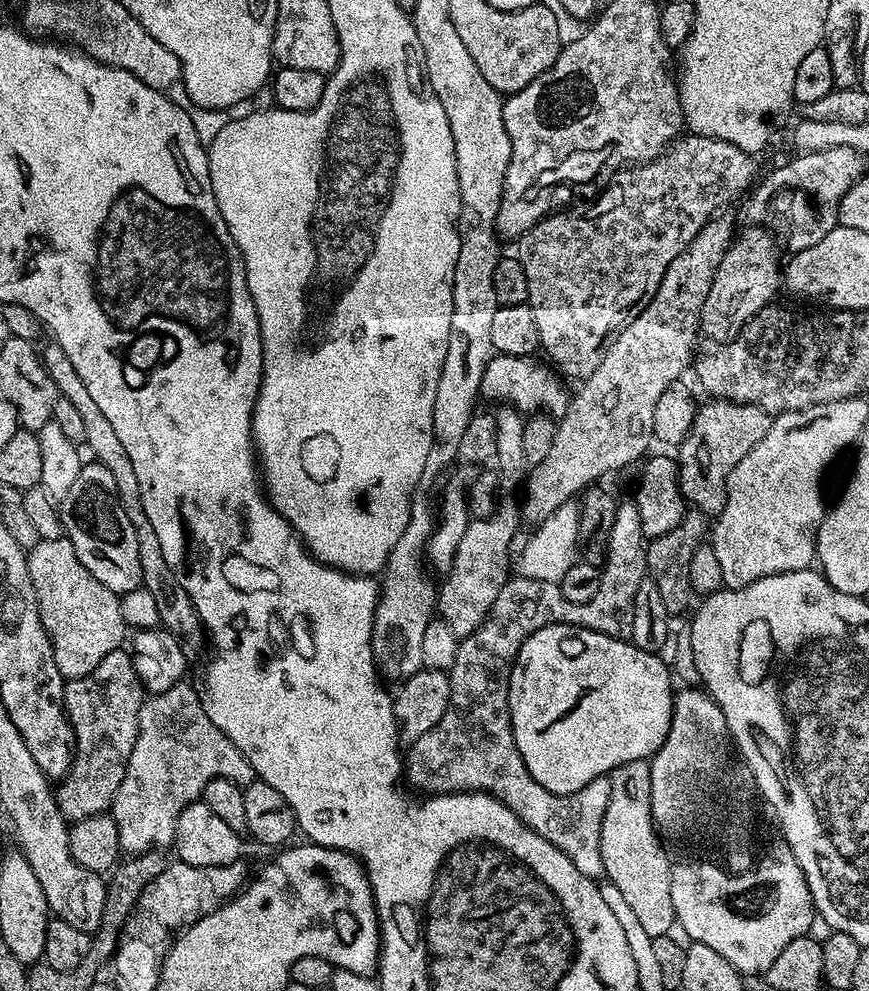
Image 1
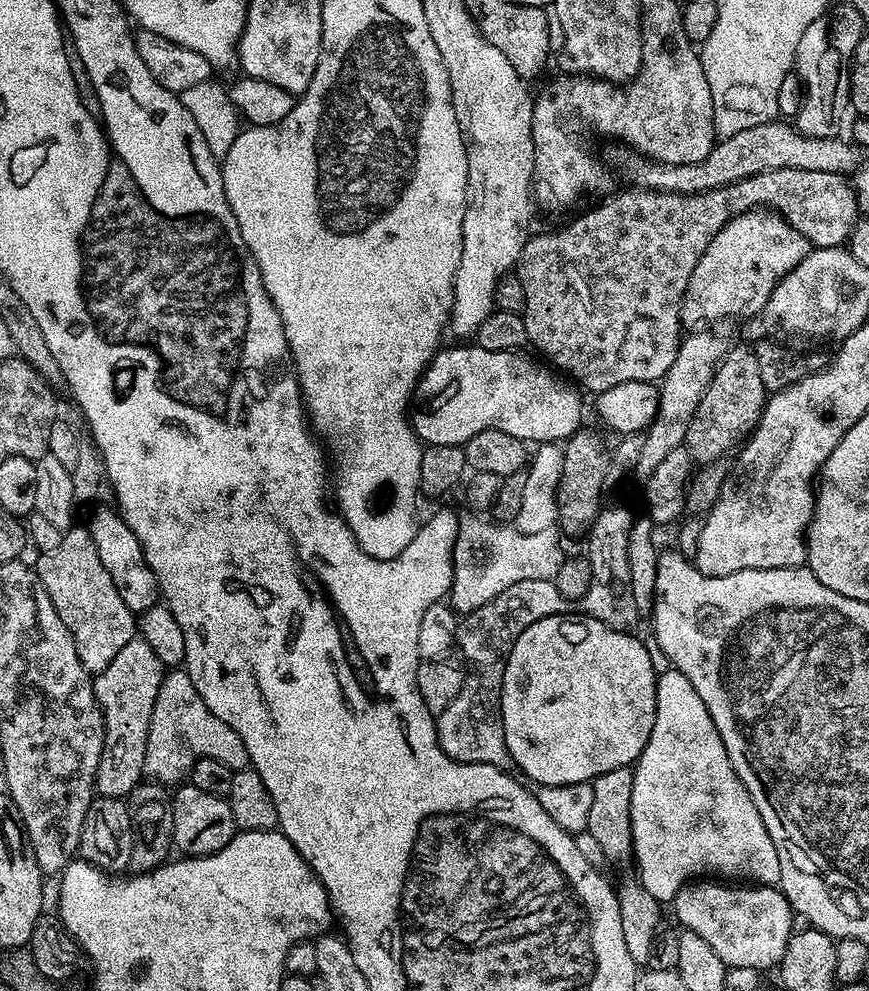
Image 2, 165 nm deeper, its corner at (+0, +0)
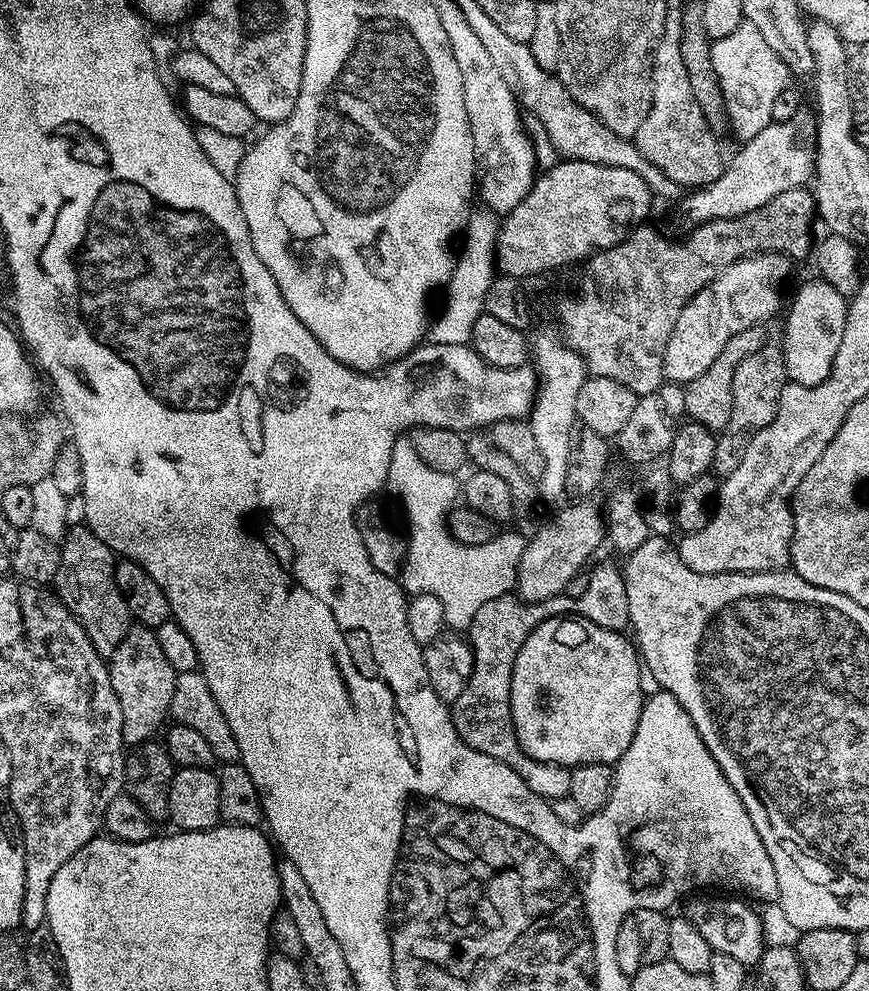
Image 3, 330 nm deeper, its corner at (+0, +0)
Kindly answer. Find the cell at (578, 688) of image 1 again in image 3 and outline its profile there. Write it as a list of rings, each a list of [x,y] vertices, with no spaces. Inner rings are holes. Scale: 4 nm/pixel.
[[[571,615],[555,616],[546,622],[536,625],[536,629],[522,642],[522,650],[518,650],[518,658],[514,658],[514,674],[510,678],[510,714],[514,722],[514,730],[522,750],[530,758],[540,764],[560,764],[564,768],[576,768],[580,764],[611,764],[626,754],[630,742],[634,742],[634,734],[638,730],[638,718],[644,709],[646,691],[640,681],[642,676],[642,661],[639,651],[631,639],[627,640],[624,632],[606,630],[594,622],[583,618],[573,618]]]

